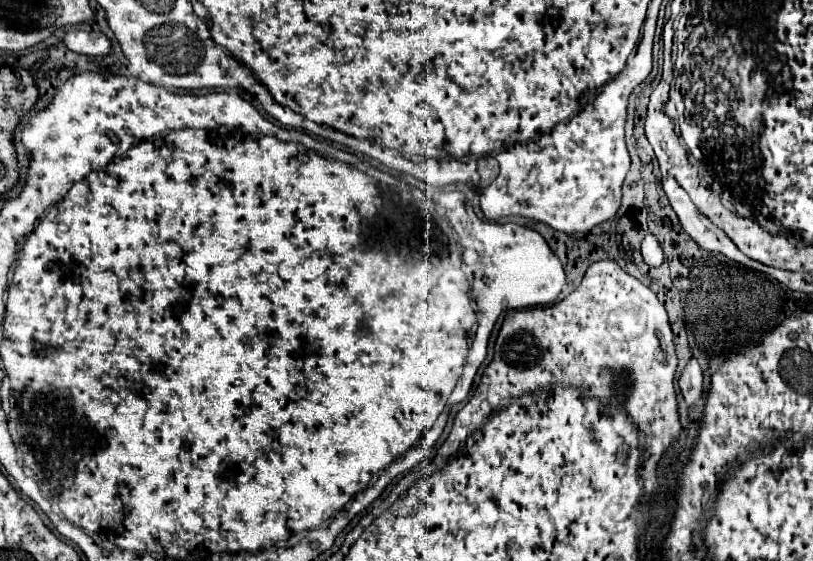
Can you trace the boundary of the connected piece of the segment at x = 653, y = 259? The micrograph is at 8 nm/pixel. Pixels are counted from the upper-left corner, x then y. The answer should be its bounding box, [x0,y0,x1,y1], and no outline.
[641,233,663,267]

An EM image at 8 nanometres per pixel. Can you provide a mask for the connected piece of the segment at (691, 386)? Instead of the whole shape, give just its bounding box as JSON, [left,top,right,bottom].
[679,357,703,405]

